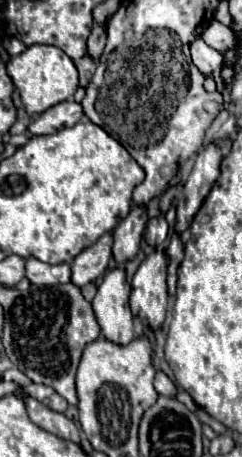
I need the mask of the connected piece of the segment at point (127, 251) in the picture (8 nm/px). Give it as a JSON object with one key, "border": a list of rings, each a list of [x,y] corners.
{"border":[[[132,205],[128,217],[122,219],[118,227],[112,231],[112,237],[114,237],[112,253],[118,263],[128,261],[138,253],[146,221],[148,221],[146,205]]]}

